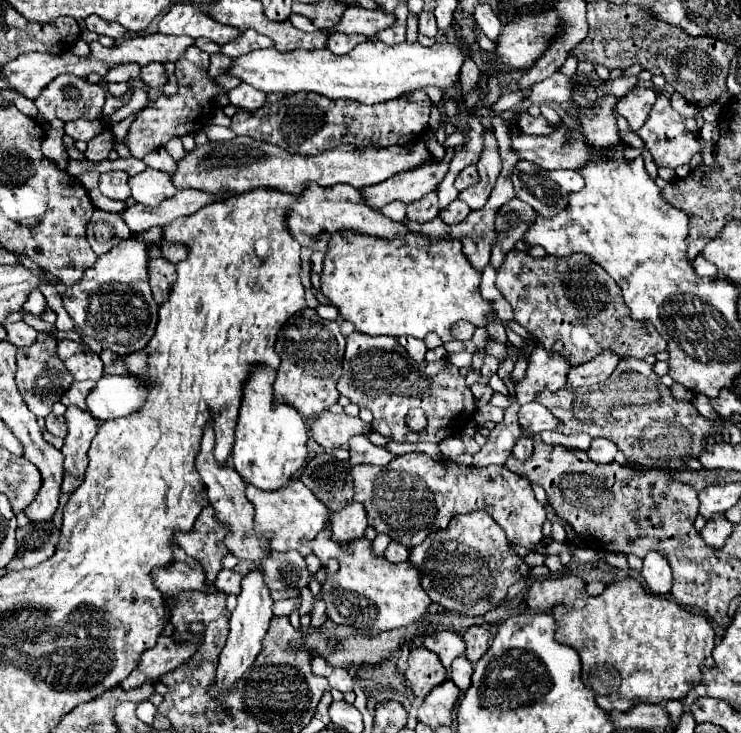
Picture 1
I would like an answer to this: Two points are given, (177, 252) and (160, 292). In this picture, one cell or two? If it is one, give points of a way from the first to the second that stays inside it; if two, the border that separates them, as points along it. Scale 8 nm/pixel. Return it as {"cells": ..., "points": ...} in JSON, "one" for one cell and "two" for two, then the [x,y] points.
{"cells":"two","points":[[155,245],[160,250],[162,257],[167,259],[167,262],[176,265]]}

